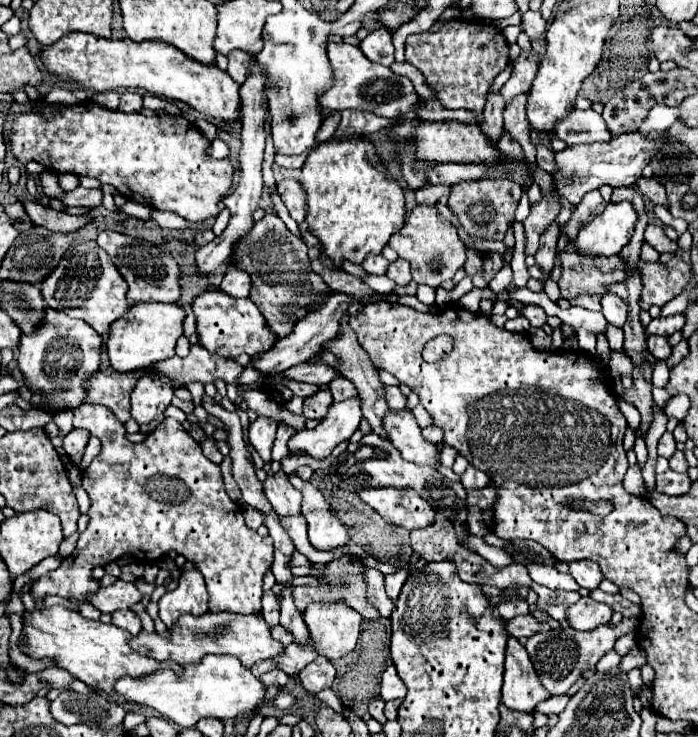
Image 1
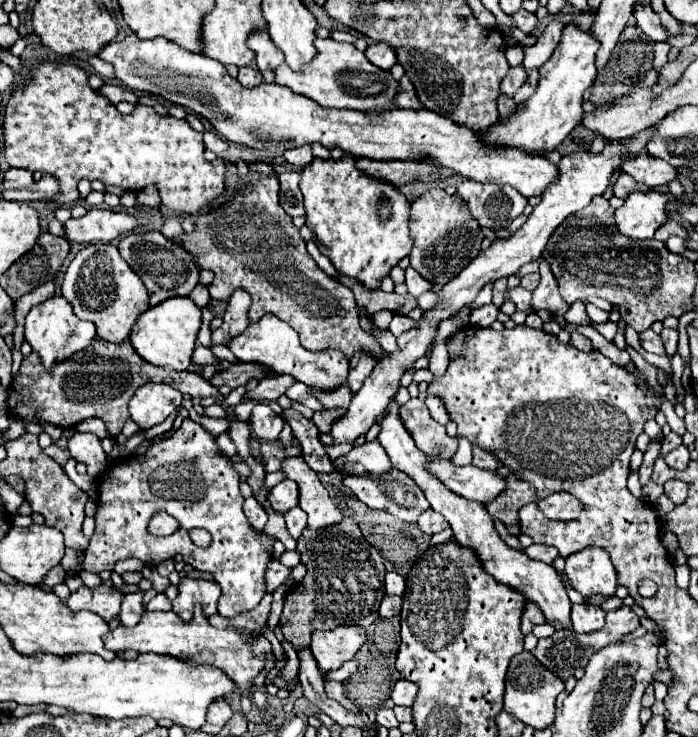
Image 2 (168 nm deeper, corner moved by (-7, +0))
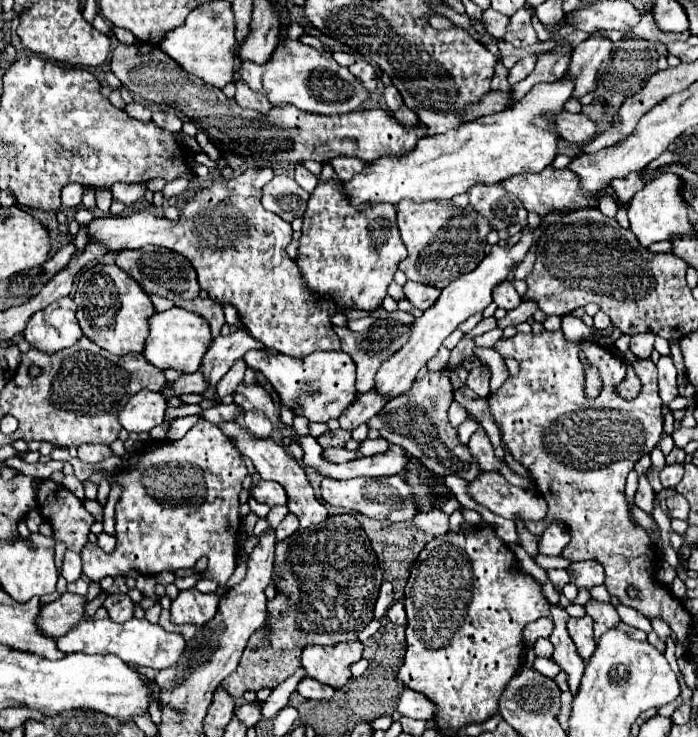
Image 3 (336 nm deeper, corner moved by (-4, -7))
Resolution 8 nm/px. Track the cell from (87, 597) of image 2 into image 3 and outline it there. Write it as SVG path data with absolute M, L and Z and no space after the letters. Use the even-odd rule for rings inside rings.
M62 594L58 600L44 604L38 616L38 626L48 632L48 636L60 638L72 628L76 628L82 620L86 620L86 596L80 594Z

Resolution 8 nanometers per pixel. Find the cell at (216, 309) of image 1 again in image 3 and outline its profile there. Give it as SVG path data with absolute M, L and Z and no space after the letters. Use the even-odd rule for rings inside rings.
M250 350L244 354L246 366L260 370L268 382L278 392L280 400L294 410L294 414L302 414L312 422L326 422L330 418L338 418L342 408L350 404L356 396L354 388L354 362L346 352L314 352L306 356L306 360L294 360L286 354L272 354L268 350Z

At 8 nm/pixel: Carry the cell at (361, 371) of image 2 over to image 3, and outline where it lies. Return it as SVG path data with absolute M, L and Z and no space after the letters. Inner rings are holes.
M388 318L388 322L376 322L366 332L352 332L346 328L336 328L336 332L338 332L338 338L342 342L342 350L348 352L356 364L356 390L370 392L374 388L374 374L376 374L378 366L386 358L390 358L394 352L398 352L398 348L402 348L402 344L406 344L408 334L410 334L410 326L400 324L394 318Z

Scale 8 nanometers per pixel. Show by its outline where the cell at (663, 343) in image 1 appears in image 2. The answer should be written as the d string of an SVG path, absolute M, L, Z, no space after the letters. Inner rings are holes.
M653 329L643 331L643 333L639 335L639 341L641 341L641 347L643 347L645 351L649 351L649 353L657 353L657 355L665 355L665 353L663 353L663 351L665 351L663 341L661 341L661 337L659 337Z

